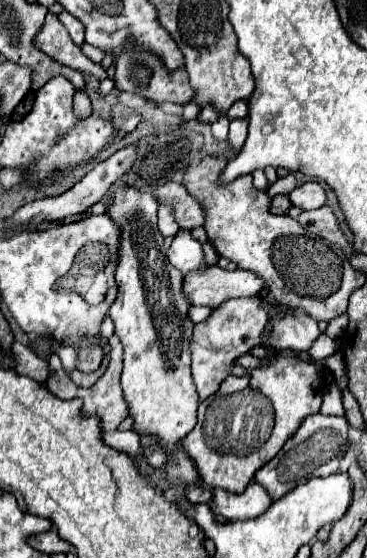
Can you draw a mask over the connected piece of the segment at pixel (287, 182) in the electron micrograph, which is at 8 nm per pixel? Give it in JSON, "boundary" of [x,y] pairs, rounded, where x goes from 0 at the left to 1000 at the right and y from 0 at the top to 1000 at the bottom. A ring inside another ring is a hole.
{"boundary":[[[785,310],[779,317],[757,317],[757,324],[747,332],[736,332],[736,353],[752,353],[763,346],[785,349],[796,346],[807,335],[817,332],[817,321],[807,317],[807,310]]]}

